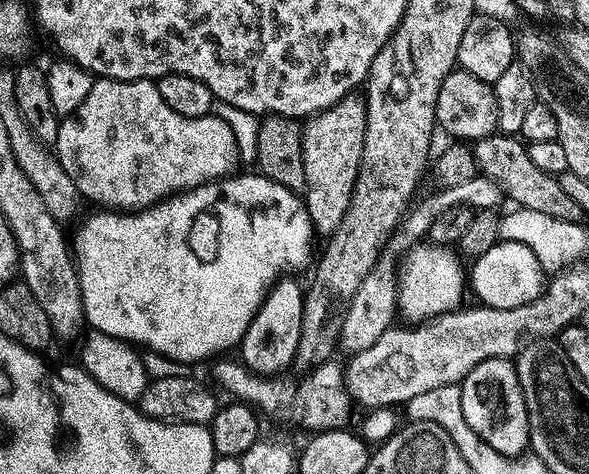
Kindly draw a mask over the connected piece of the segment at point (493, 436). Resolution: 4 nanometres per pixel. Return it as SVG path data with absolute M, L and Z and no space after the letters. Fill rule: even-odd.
M509 358L485 360L460 383L464 419L496 453L519 456L529 448L528 409L520 389L518 368Z

